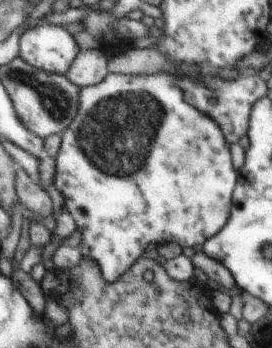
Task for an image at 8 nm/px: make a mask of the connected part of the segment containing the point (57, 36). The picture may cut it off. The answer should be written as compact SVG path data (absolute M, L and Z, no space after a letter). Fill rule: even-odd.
M55 24L30 28L19 40L19 57L47 74L67 75L80 51L73 35Z

